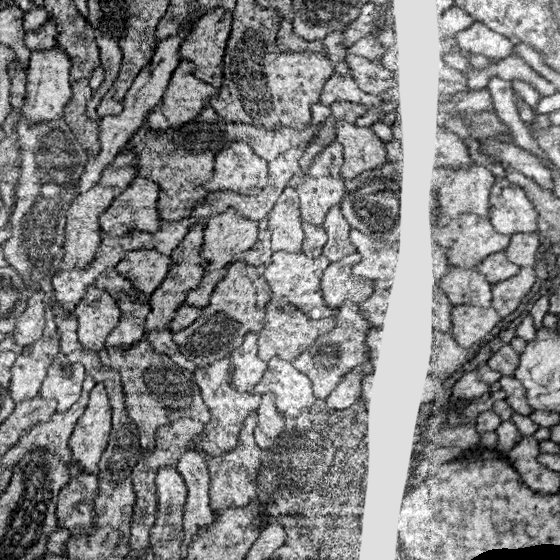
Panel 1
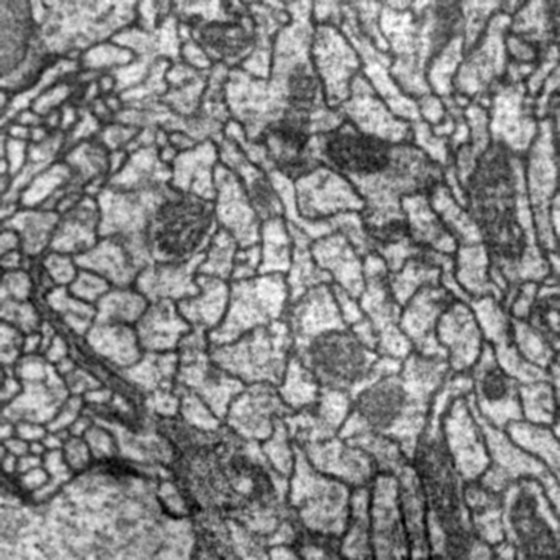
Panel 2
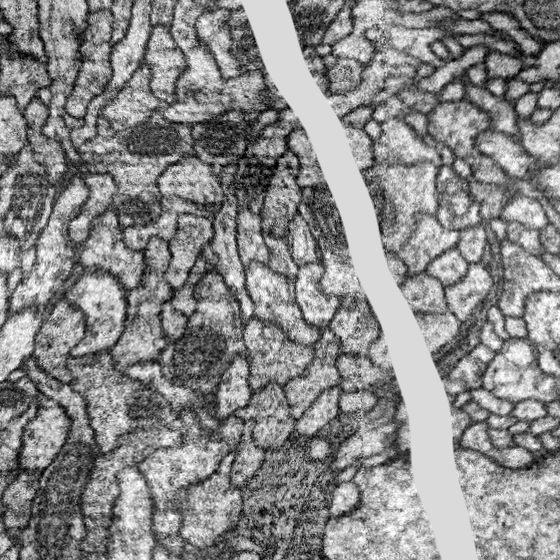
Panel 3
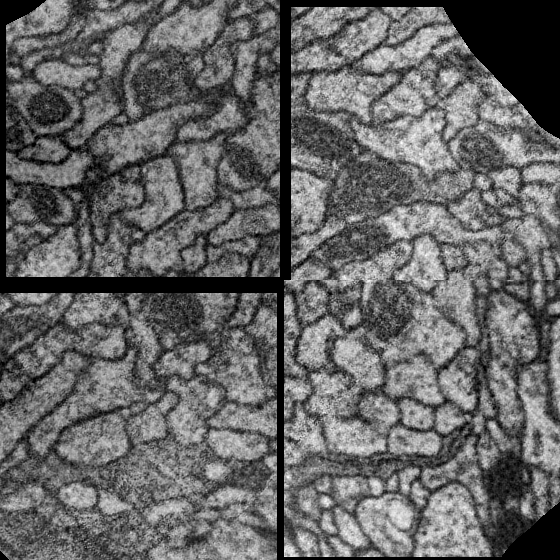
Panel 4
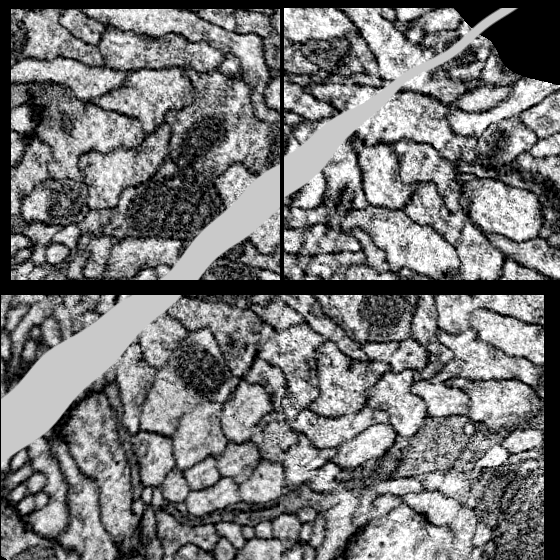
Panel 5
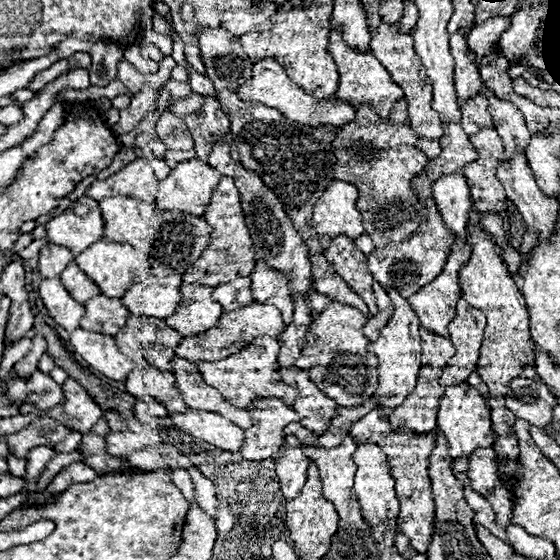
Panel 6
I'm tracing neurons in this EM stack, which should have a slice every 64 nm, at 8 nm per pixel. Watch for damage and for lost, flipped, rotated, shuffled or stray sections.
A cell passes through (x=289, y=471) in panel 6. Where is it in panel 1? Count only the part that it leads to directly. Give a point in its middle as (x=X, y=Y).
(x=271, y=424)

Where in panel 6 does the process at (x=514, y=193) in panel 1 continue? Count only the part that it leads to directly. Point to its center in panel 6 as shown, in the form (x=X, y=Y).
(x=83, y=225)

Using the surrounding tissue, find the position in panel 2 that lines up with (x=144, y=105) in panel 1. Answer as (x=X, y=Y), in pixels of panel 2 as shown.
(x=409, y=124)

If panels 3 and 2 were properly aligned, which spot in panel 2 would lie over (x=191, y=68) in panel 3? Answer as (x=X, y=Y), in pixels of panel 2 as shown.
(x=301, y=64)

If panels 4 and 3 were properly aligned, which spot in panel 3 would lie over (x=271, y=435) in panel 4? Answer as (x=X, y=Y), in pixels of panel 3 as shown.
(x=333, y=386)

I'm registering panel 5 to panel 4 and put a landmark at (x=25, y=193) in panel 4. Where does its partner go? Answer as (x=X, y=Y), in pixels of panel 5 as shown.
(x=507, y=132)

